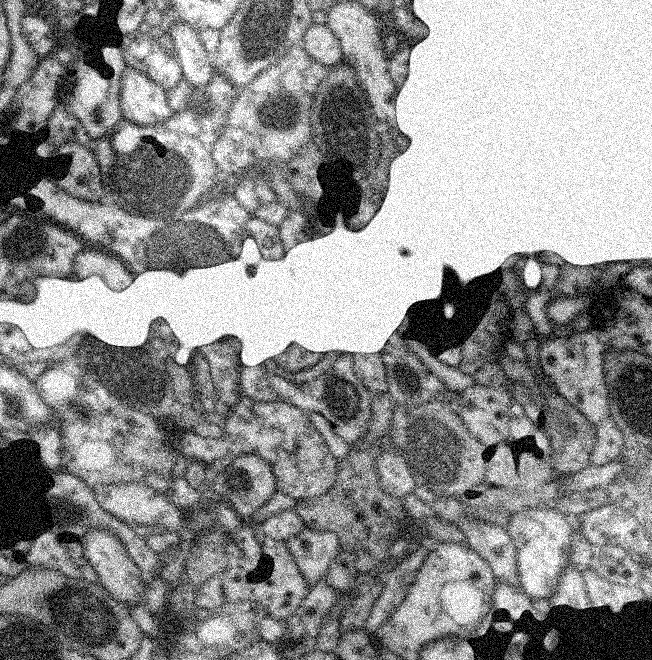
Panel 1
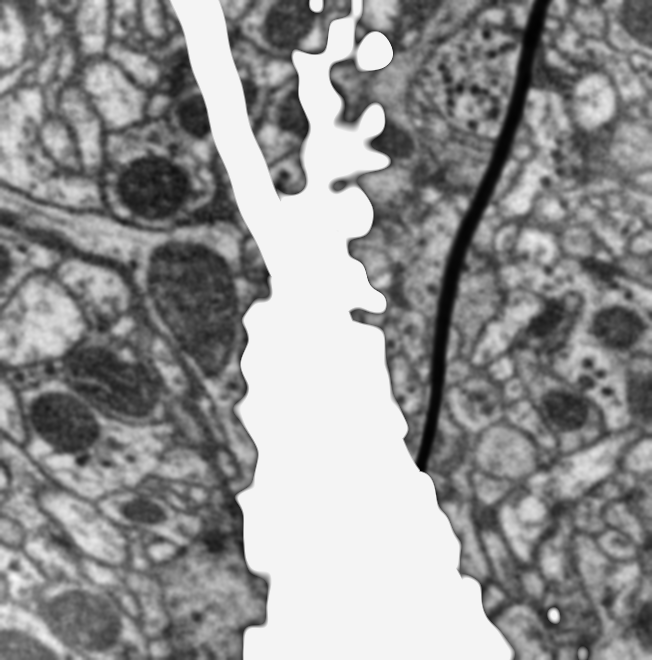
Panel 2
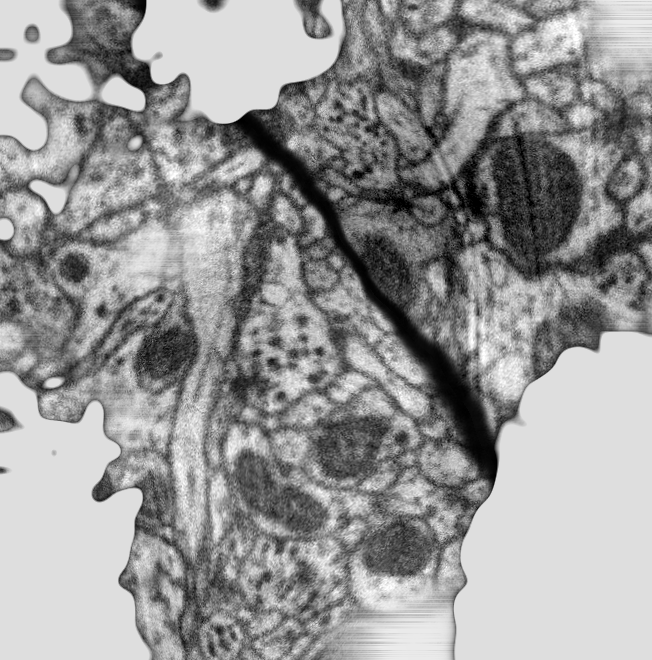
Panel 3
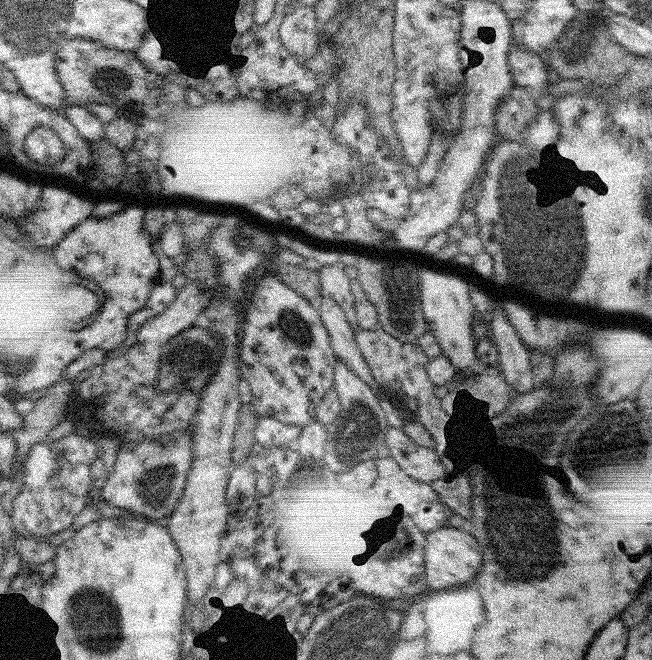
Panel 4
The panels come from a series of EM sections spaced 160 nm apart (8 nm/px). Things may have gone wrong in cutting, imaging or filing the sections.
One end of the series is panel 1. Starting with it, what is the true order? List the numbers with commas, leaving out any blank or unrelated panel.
1, 2, 3, 4

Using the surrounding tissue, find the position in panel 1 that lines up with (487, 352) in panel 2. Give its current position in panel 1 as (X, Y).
(491, 361)

